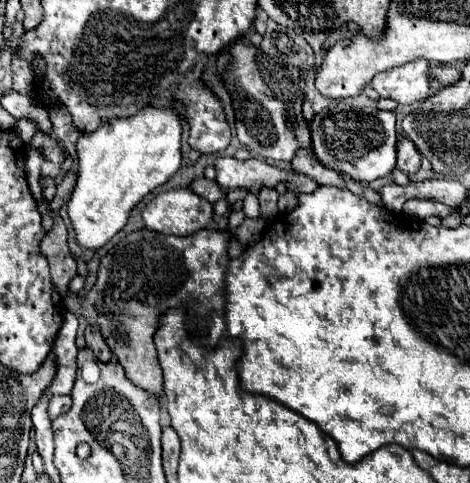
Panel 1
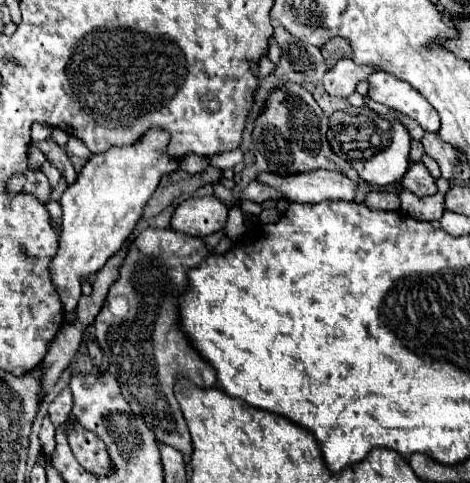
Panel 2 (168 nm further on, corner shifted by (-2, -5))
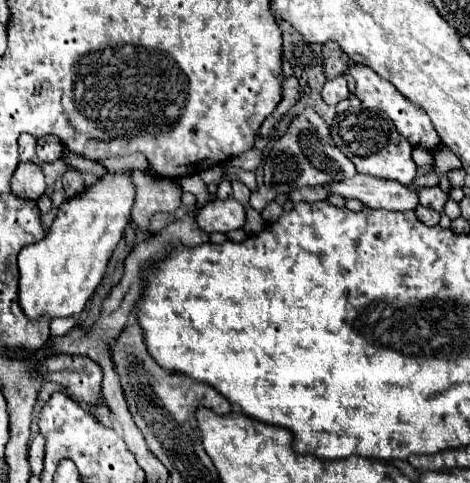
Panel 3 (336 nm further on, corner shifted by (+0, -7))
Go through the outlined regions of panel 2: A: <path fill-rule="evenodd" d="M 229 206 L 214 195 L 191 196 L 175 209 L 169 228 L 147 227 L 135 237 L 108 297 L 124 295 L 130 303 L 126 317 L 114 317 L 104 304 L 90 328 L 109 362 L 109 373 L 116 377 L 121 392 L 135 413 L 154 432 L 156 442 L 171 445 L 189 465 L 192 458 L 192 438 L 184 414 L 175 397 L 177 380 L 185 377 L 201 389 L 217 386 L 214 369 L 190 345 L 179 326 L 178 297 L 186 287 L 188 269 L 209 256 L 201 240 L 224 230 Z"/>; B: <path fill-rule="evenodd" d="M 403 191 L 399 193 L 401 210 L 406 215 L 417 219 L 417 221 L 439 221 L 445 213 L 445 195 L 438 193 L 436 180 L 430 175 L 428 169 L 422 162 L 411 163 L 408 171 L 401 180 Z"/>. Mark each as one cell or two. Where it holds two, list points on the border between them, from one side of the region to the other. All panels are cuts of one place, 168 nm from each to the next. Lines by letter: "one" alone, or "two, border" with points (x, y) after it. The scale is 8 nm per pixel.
A: two, border (169, 228), (171, 227), (200, 238)
B: two, border (403, 190), (406, 189), (418, 196), (428, 196), (437, 192)

